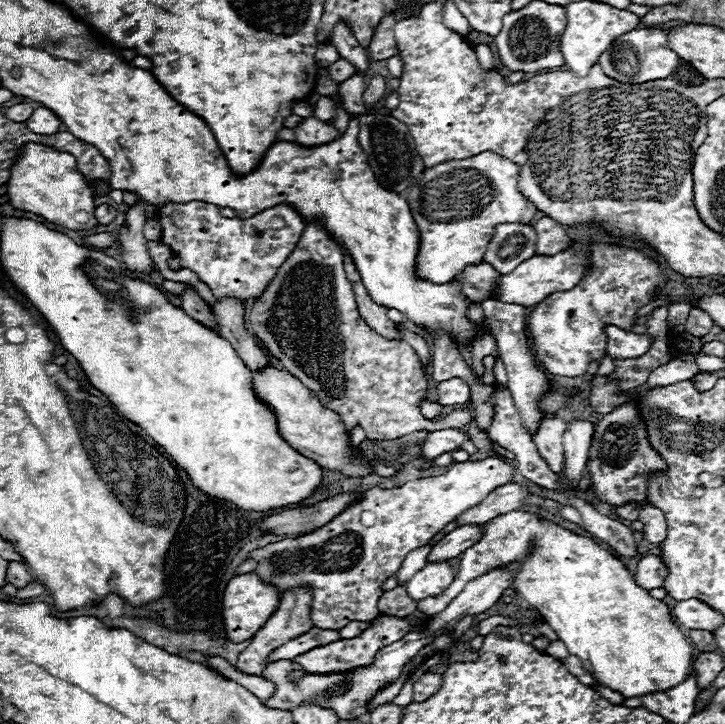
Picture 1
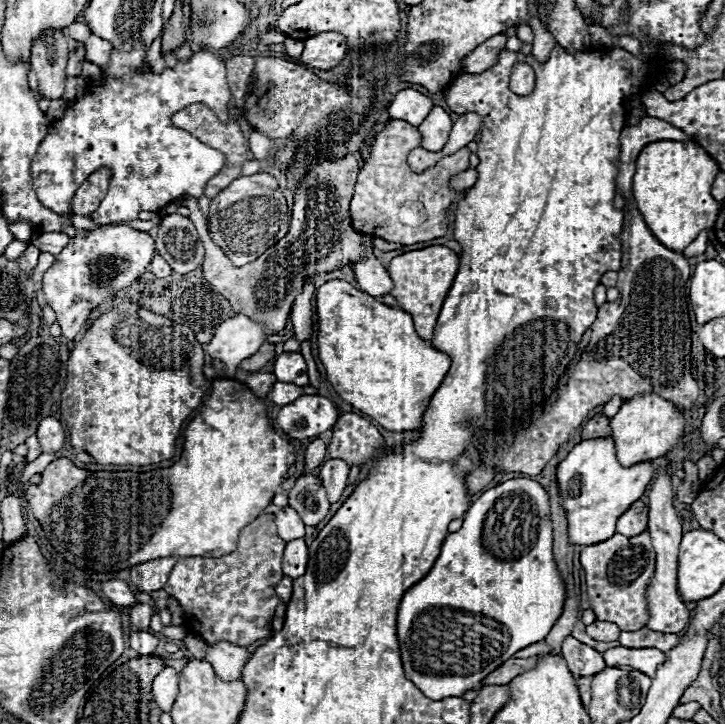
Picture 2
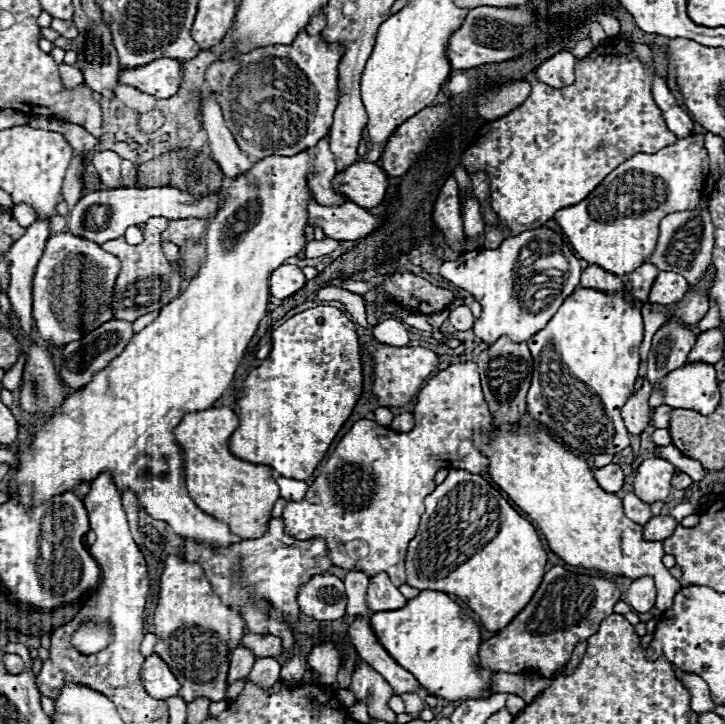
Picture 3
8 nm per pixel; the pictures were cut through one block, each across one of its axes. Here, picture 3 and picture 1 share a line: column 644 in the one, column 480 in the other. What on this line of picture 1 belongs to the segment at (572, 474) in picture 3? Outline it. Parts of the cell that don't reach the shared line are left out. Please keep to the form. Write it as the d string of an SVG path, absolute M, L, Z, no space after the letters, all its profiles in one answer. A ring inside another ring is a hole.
M514 510L514 512L510 512L510 514L502 514L502 516L494 518L494 520L490 520L490 522L486 524L486 534L484 534L484 538L482 538L480 542L476 542L474 546L466 548L460 556L462 556L462 560L460 560L460 570L458 570L458 574L456 574L452 586L450 586L444 594L440 594L440 596L434 596L434 598L428 596L428 598L424 598L424 600L418 602L418 610L424 612L426 616L434 616L434 614L442 612L442 610L462 592L462 588L464 588L470 580L474 580L474 578L478 578L478 576L482 576L482 574L488 574L490 570L494 570L494 568L498 568L498 566L502 568L502 566L508 566L508 564L512 564L512 562L516 562L516 560L524 560L522 570L516 574L516 578L514 578L514 582L512 582L512 588L514 588L530 606L536 608L536 612L552 626L552 630L558 634L558 638L566 644L568 652L570 652L570 654L576 654L576 656L582 660L584 670L590 672L602 686L620 692L624 698L634 698L634 696L644 696L644 694L652 694L652 692L666 692L666 690L670 690L672 686L682 684L682 682L694 672L694 646L688 642L688 638L682 634L682 630L680 630L680 628L676 626L676 622L672 620L670 608L668 608L662 600L656 600L656 598L652 598L646 590L642 590L642 588L634 582L634 576L626 570L626 566L624 566L618 558L614 558L608 550L600 548L600 546L598 546L594 540L590 540L590 538L572 534L572 532L568 532L568 530L556 526L556 524L550 524L548 520L538 518L536 514L530 514L530 512L516 512L516 510ZM530 544L534 544L536 548L534 548L534 552L528 556Z

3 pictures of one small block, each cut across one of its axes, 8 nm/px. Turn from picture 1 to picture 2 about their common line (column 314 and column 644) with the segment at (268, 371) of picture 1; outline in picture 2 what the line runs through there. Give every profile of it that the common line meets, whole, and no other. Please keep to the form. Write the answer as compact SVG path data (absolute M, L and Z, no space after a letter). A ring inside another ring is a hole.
M640 394L622 404L620 412L610 420L610 428L612 428L610 436L614 438L618 462L624 468L630 468L634 464L666 456L668 450L672 450L674 444L682 438L684 416L674 404L670 404L668 400L662 400L660 396Z

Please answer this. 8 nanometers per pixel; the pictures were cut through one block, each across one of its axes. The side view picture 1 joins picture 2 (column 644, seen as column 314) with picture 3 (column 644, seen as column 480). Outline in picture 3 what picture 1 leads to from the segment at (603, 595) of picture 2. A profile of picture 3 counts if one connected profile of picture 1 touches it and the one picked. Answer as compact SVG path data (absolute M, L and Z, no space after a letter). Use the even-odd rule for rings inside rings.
M646 458L634 476L634 494L652 504L666 500L672 486L670 480L676 474L676 468L664 458Z

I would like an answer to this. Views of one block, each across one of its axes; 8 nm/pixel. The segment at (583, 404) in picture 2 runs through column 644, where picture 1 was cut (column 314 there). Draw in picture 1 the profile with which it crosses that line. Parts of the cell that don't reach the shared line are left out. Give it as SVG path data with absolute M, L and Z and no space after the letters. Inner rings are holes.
M310 116L304 118L296 128L294 128L296 140L302 146L320 146L326 142L332 142L338 136L338 130L330 122L320 122L318 118ZM308 224L308 226L304 228L304 234L302 234L302 238L300 238L300 242L298 242L294 254L280 266L280 270L278 270L274 282L270 282L270 286L266 288L266 292L254 302L254 308L252 308L252 314L250 314L250 332L264 344L264 348L268 350L268 354L270 354L272 358L276 358L278 362L282 362L282 366L284 366L290 374L294 374L308 390L312 390L312 392L320 398L322 406L326 406L326 408L334 410L336 414L340 414L342 422L346 424L344 428L346 428L348 432L352 432L356 426L362 426L364 432L366 432L366 436L368 436L370 440L392 440L392 438L400 438L400 436L410 434L410 432L416 432L416 430L430 430L430 432L434 432L434 430L444 430L444 428L466 428L466 426L470 426L470 424L474 422L474 414L472 414L472 408L470 408L470 406L458 408L458 410L450 412L450 414L444 416L444 418L428 420L428 418L424 418L424 416L420 414L420 408L418 408L420 396L408 396L408 398L406 398L406 386L426 386L426 384L428 384L428 378L422 374L418 354L416 354L416 350L414 350L410 344L406 344L406 342L402 342L402 340L386 340L386 338L382 338L382 336L376 334L372 328L368 328L368 324L360 318L358 306L356 306L356 298L354 298L354 292L352 292L352 286L350 286L350 282L348 282L348 278L346 278L346 272L344 272L344 254L342 254L342 248L330 238L330 234L326 234L326 230L324 230L320 224Z

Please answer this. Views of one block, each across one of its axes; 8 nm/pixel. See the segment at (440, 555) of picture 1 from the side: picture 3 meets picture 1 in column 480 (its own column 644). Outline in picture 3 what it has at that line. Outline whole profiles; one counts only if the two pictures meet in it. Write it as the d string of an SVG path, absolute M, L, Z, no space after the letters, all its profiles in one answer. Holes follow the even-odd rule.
M652 516L644 524L644 538L646 540L664 540L672 534L672 530L678 526L678 520L672 516Z

